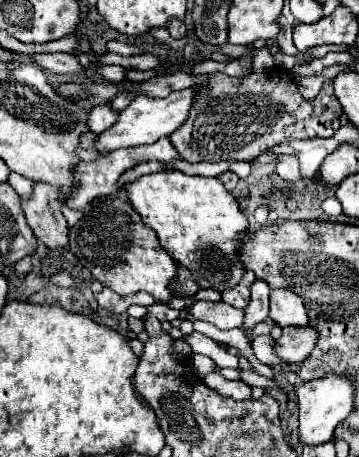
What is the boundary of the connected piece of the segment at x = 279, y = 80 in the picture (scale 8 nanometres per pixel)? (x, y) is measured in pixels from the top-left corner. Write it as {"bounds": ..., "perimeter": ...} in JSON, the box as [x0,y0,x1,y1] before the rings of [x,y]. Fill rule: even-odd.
{"bounds":[169,68,343,162],"perimeter":[[[275,68],[267,74],[251,72],[245,78],[233,78],[223,72],[211,72],[207,76],[207,84],[195,86],[195,96],[205,96],[213,84],[213,98],[219,98],[215,100],[217,112],[211,114],[211,118],[209,114],[205,116],[201,112],[195,112],[195,108],[199,110],[203,108],[201,104],[205,104],[205,100],[195,98],[189,118],[169,136],[177,152],[187,162],[251,160],[261,156],[265,150],[271,150],[273,146],[295,138],[331,138],[335,134],[331,124],[343,112],[333,94],[333,80],[327,80],[325,88],[313,100],[305,100],[299,94],[297,82],[281,68]],[[227,108],[229,120],[217,120],[227,114]]]}

